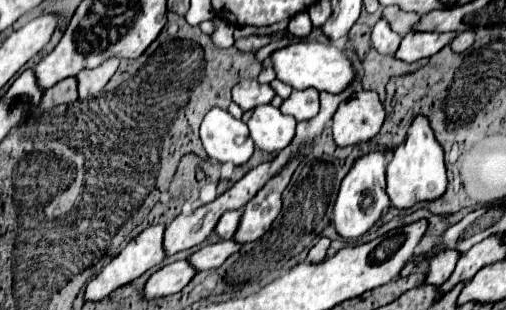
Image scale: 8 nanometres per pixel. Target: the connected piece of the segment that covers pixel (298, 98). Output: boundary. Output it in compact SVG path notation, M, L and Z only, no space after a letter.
M295 90L293 96L289 96L289 100L283 102L281 112L287 116L293 116L297 122L315 118L319 112L319 92L313 92L313 90L297 92Z

